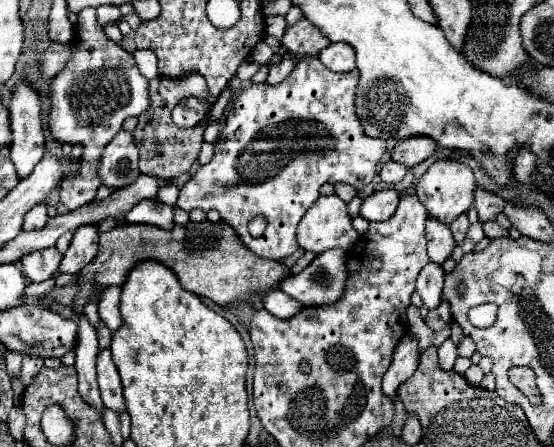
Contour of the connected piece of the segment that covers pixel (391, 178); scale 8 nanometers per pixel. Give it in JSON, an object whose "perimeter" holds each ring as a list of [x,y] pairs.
{"perimeter":[[[388,160],[388,162],[382,166],[380,178],[382,178],[384,182],[388,182],[388,184],[396,184],[396,182],[400,182],[400,180],[404,178],[406,172],[408,172],[406,166],[400,166],[400,162],[390,162],[390,160]]]}

